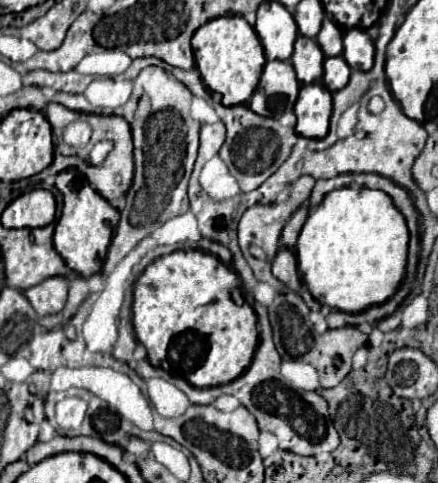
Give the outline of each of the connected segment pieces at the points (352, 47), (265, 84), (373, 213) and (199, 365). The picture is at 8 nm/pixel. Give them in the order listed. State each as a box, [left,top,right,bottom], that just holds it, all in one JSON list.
[[342,28,374,70],[248,60,300,118],[296,186,410,312],[132,250,258,386]]

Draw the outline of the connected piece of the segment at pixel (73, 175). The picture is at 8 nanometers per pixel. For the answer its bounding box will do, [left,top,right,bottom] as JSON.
[54,168,120,276]

